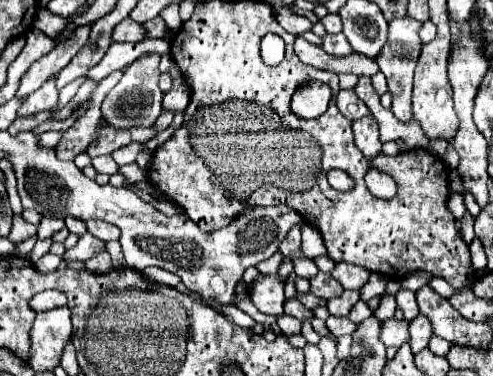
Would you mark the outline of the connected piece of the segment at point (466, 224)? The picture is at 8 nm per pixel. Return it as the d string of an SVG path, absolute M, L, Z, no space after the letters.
M467 211L465 215L463 215L463 219L461 219L461 235L463 235L463 241L467 243L467 245L471 245L471 241L477 237L475 235L475 231L473 231L473 215Z

